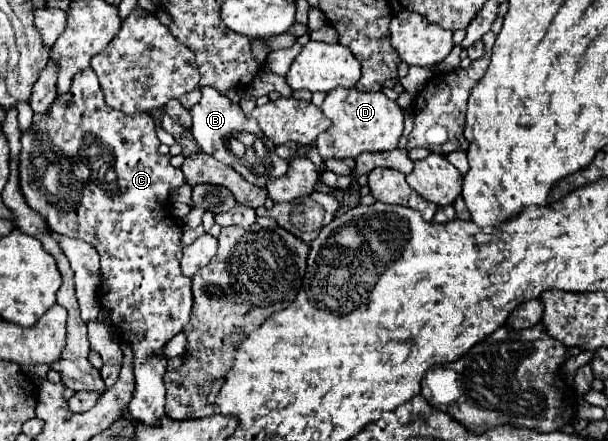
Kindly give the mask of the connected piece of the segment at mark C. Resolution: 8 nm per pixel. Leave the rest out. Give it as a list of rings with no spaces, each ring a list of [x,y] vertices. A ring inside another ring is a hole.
[[[85,68],[73,78],[71,90],[57,96],[49,112],[33,118],[31,130],[21,136],[19,154],[19,178],[21,192],[27,204],[37,210],[51,226],[51,230],[81,238],[91,244],[101,258],[101,288],[97,292],[101,308],[109,314],[115,330],[133,348],[133,372],[135,372],[135,396],[129,404],[129,414],[145,424],[157,424],[165,414],[165,382],[167,356],[155,354],[165,348],[165,344],[191,320],[193,296],[191,278],[181,274],[181,222],[169,212],[171,210],[171,190],[185,184],[183,170],[169,164],[171,156],[159,154],[159,138],[155,122],[149,114],[139,112],[127,116],[105,104],[103,92],[99,90],[97,74],[93,68]],[[85,138],[93,142],[85,146]]]

